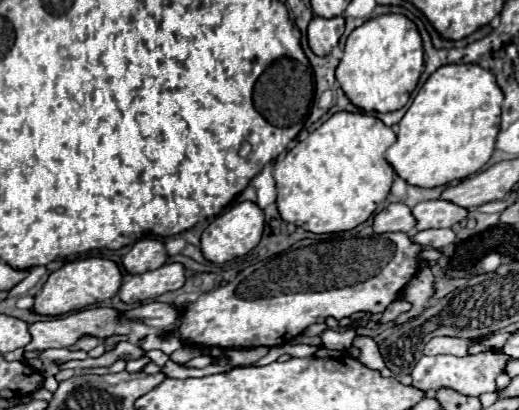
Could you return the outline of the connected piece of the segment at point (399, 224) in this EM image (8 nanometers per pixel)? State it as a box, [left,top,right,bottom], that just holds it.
[373,204,415,234]

